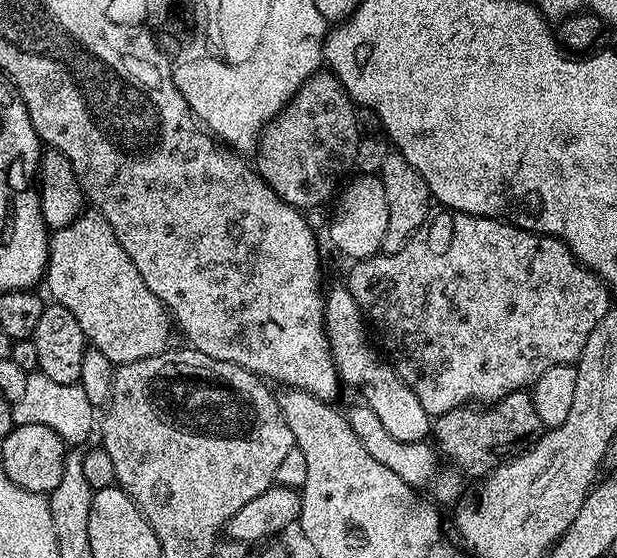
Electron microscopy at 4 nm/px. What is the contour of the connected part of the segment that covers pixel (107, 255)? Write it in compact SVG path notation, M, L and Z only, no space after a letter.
M85 210L81 212L78 219L70 222L70 226L55 229L51 233L48 242L47 284L49 292L47 295L49 297L52 295L51 299L55 303L66 306L66 310L70 310L74 318L78 318L78 326L82 326L82 334L89 345L102 350L102 354L110 358L113 366L156 356L169 347L170 313L168 309L152 293L150 286L142 282L142 274L138 274L134 262L130 262L126 250L122 250L114 230L110 230L110 222L106 222L106 218L102 218L100 212Z

